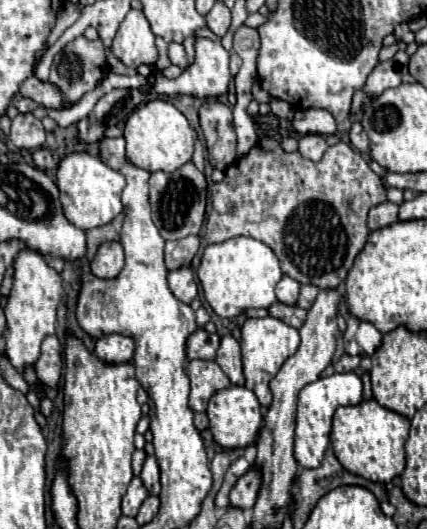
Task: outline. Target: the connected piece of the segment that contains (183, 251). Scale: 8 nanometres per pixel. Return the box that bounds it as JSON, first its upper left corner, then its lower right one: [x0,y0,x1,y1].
[165,235,199,269]

